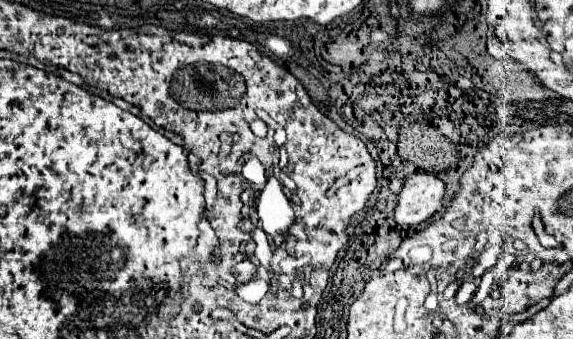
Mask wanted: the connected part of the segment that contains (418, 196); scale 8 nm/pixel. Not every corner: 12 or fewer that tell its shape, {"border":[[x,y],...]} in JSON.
{"border":[[431,173],[405,179],[395,221],[419,225],[445,201],[445,183]]}

